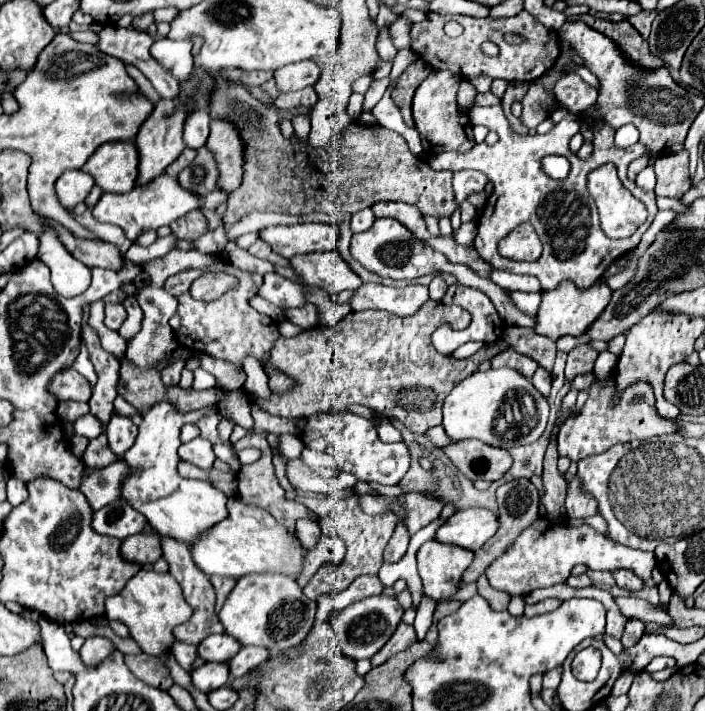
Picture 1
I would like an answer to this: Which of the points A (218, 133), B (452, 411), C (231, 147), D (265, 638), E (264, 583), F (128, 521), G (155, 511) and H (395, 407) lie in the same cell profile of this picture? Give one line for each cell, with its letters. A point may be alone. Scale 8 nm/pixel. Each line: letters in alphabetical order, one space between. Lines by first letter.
A C
B
D E
F
G
H

